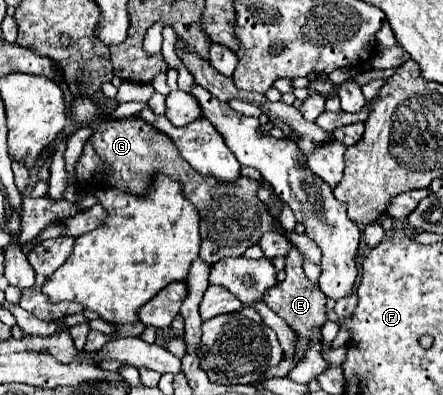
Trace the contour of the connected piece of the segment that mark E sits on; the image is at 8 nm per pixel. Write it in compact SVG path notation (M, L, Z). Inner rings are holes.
M291 248L289 254L285 256L285 280L281 284L275 284L271 290L267 290L267 294L263 294L263 302L279 316L287 322L287 326L295 332L297 336L297 344L295 344L295 356L297 356L297 362L295 366L305 358L305 352L309 350L309 342L311 342L311 336L313 332L317 330L319 332L319 342L321 342L321 352L327 352L329 346L323 342L323 336L321 336L321 328L323 324L327 322L327 308L325 308L325 302L327 302L327 296L305 276L303 268L301 268L301 262L303 262L303 256L297 248Z

